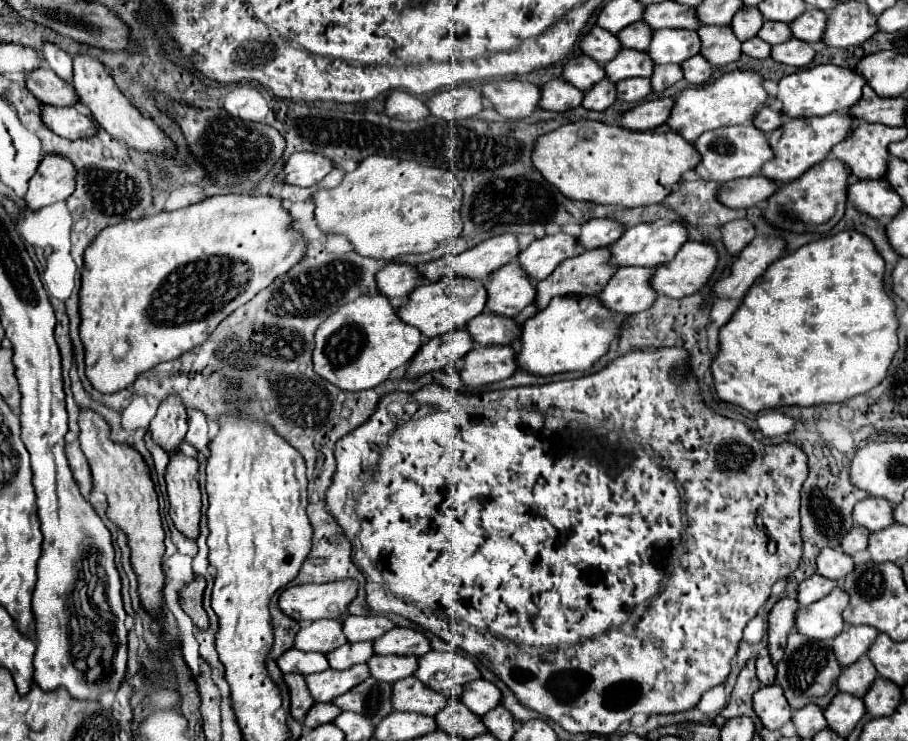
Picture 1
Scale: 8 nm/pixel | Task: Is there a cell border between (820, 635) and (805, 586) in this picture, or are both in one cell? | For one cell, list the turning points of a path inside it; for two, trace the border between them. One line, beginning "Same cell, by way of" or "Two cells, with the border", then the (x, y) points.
Two cells, with the border (800, 606), (806, 607), (811, 605), (811, 603), (815, 603), (815, 601), (820, 601), (823, 597), (829, 595), (831, 591), (834, 591), (835, 588)

